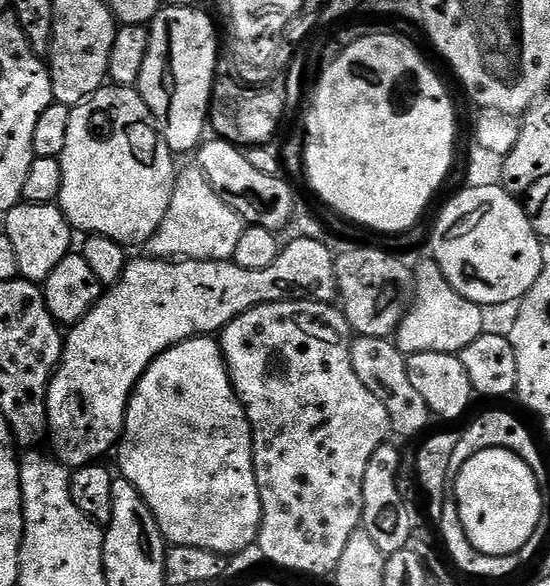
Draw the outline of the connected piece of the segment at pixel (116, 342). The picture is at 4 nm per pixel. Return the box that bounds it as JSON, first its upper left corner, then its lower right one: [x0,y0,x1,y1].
[47,235,336,470]

